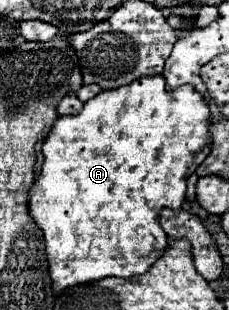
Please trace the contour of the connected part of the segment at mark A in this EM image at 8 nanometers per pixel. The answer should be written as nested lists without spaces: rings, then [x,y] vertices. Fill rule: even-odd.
[[[151,75],[151,77],[141,77],[129,85],[123,85],[119,89],[113,91],[101,91],[99,95],[95,95],[93,99],[89,99],[81,113],[77,115],[67,115],[67,117],[59,117],[53,125],[53,129],[49,131],[47,139],[43,141],[43,165],[41,165],[41,173],[39,177],[33,181],[29,195],[29,209],[31,209],[31,217],[35,219],[35,223],[43,229],[45,233],[45,243],[47,243],[47,259],[49,259],[49,275],[53,279],[53,289],[59,293],[67,287],[85,283],[85,281],[97,281],[97,279],[105,279],[109,275],[113,277],[135,277],[145,273],[151,263],[163,253],[163,249],[167,247],[167,235],[159,225],[159,211],[169,207],[169,209],[179,209],[185,201],[185,191],[187,191],[187,179],[195,173],[197,165],[203,163],[203,159],[207,157],[207,151],[211,151],[211,133],[209,133],[209,125],[211,125],[211,113],[209,107],[205,103],[205,99],[191,87],[179,87],[175,91],[167,91],[165,89],[165,79],[161,75]]]

